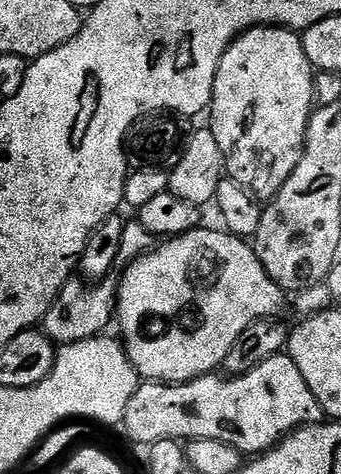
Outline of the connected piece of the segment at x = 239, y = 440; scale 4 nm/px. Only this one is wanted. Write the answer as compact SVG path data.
M284 352L273 356L269 360L265 360L261 364L257 364L257 368L253 368L244 374L236 374L234 376L222 376L219 378L218 373L206 374L192 382L153 382L150 380L140 381L137 392L133 392L133 400L129 400L129 408L125 408L125 416L121 423L122 429L127 429L127 434L135 442L140 442L143 448L150 447L152 442L161 440L162 438L178 438L180 440L190 440L192 438L204 438L205 440L225 440L225 444L233 444L233 448L237 448L245 456L258 456L264 454L265 451L271 450L281 439L287 435L299 430L303 426L311 426L314 422L324 421L325 415L321 404L317 400L317 396L313 396L313 392L309 392L309 384L305 384L305 376L301 376L301 368L297 368L297 364L293 364L291 355Z

